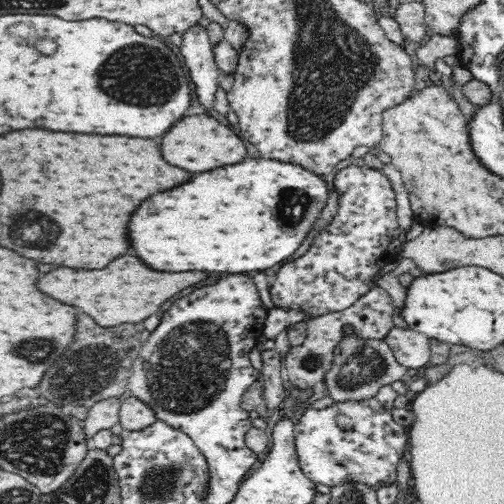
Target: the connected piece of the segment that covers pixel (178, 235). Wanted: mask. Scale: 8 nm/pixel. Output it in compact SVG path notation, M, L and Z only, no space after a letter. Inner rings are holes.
M260 158L194 174L188 184L158 192L136 208L128 224L132 254L138 256L148 268L160 272L262 272L266 268L272 268L274 264L288 260L300 248L300 244L312 230L312 224L316 222L316 218L320 218L330 188L330 179L327 177L316 176L294 164Z

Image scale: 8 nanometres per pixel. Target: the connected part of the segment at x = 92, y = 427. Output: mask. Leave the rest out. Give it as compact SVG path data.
M110 397L96 402L88 409L88 417L82 421L86 440L91 445L92 437L100 430L110 429L119 423L119 411L121 402L118 397Z

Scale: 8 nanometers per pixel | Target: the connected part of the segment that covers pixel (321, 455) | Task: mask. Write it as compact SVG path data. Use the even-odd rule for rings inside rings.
M375 398L364 401L347 401L333 403L323 410L308 408L298 417L295 424L295 447L302 472L312 482L326 486L340 483L364 483L377 488L392 484L396 481L396 467L401 460L406 460L406 443L408 442L407 427L402 427L392 419L392 412L385 410Z

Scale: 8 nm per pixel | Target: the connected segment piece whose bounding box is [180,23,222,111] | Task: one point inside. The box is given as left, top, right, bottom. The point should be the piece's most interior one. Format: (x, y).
(196, 48)

